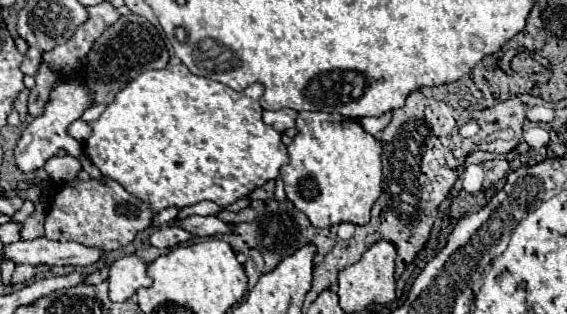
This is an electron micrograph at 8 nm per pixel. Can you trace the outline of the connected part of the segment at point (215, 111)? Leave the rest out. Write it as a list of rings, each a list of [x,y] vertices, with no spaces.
[[[183,64],[147,70],[119,90],[97,120],[89,122],[91,136],[83,142],[83,152],[105,178],[119,182],[129,194],[149,204],[155,212],[171,206],[193,206],[201,200],[211,200],[225,208],[249,196],[249,192],[263,186],[267,180],[277,178],[279,168],[289,160],[281,134],[261,120],[261,96],[263,84],[259,82],[235,92],[221,82],[191,74]]]

